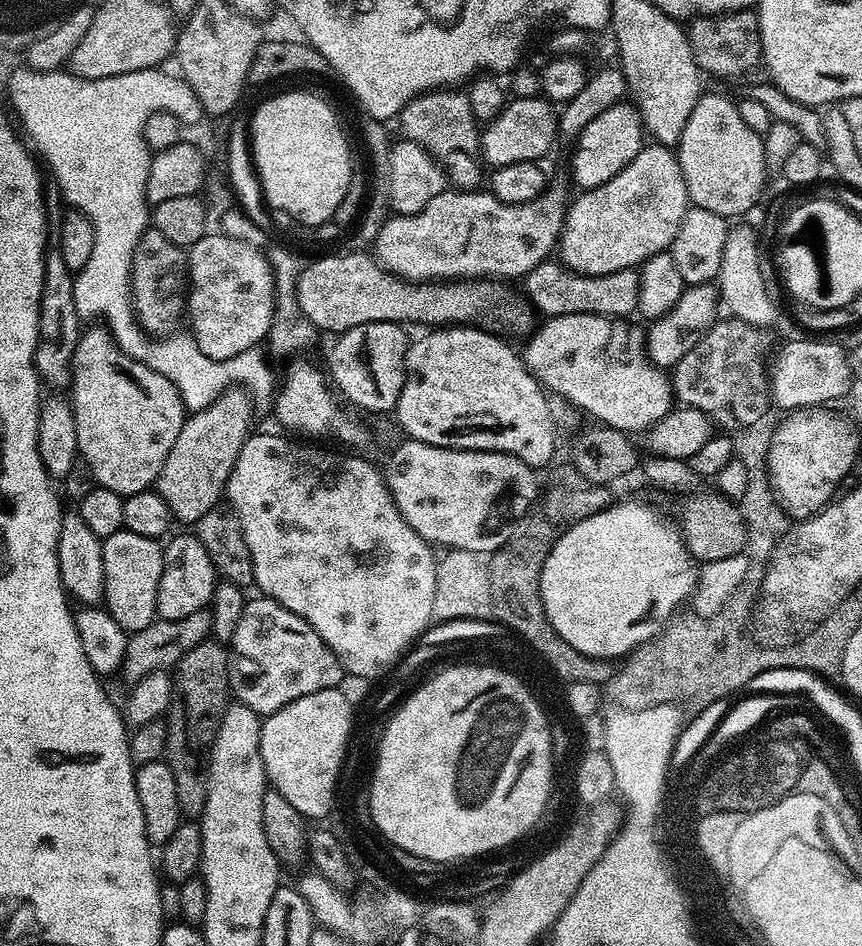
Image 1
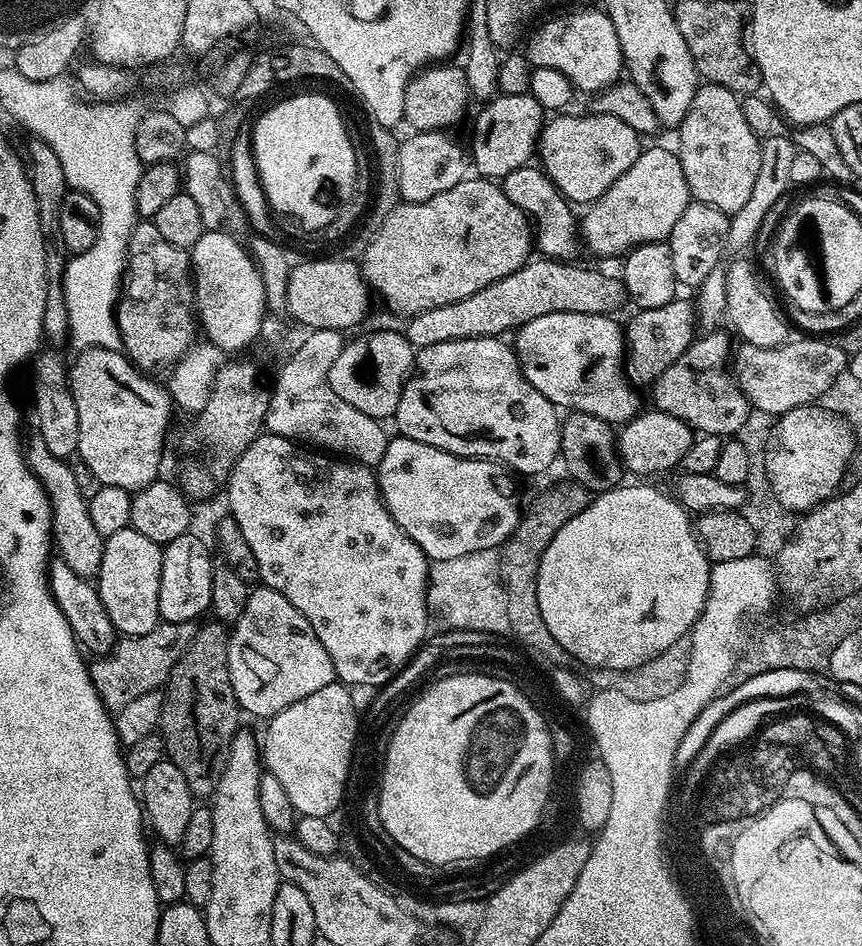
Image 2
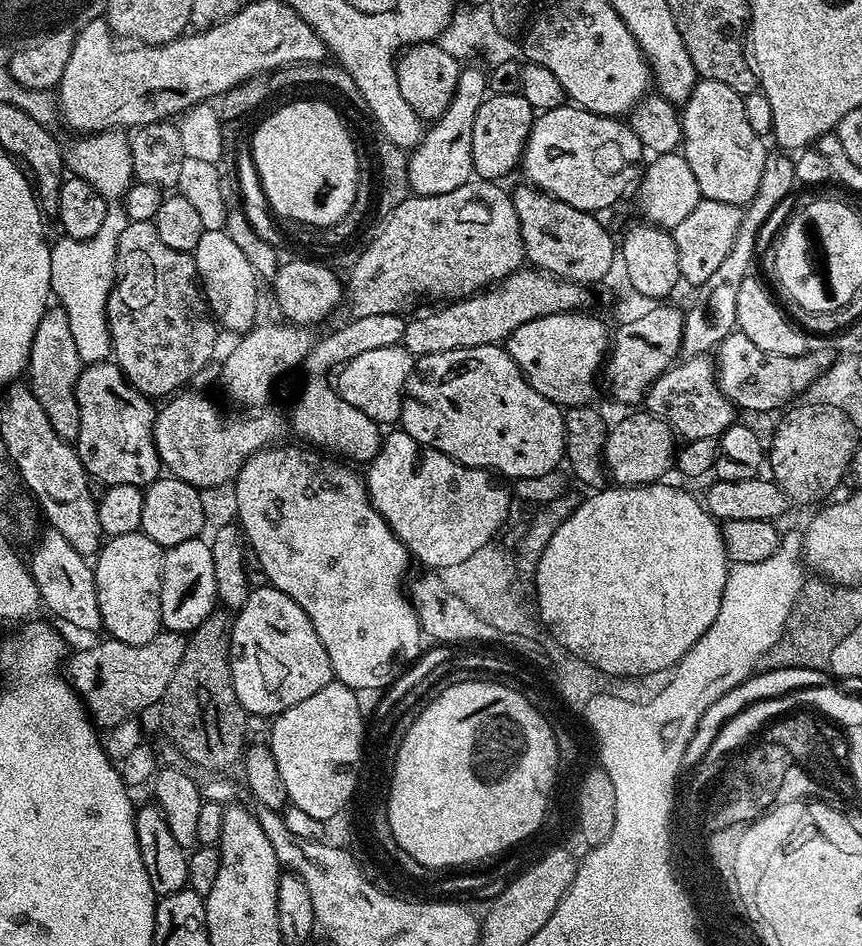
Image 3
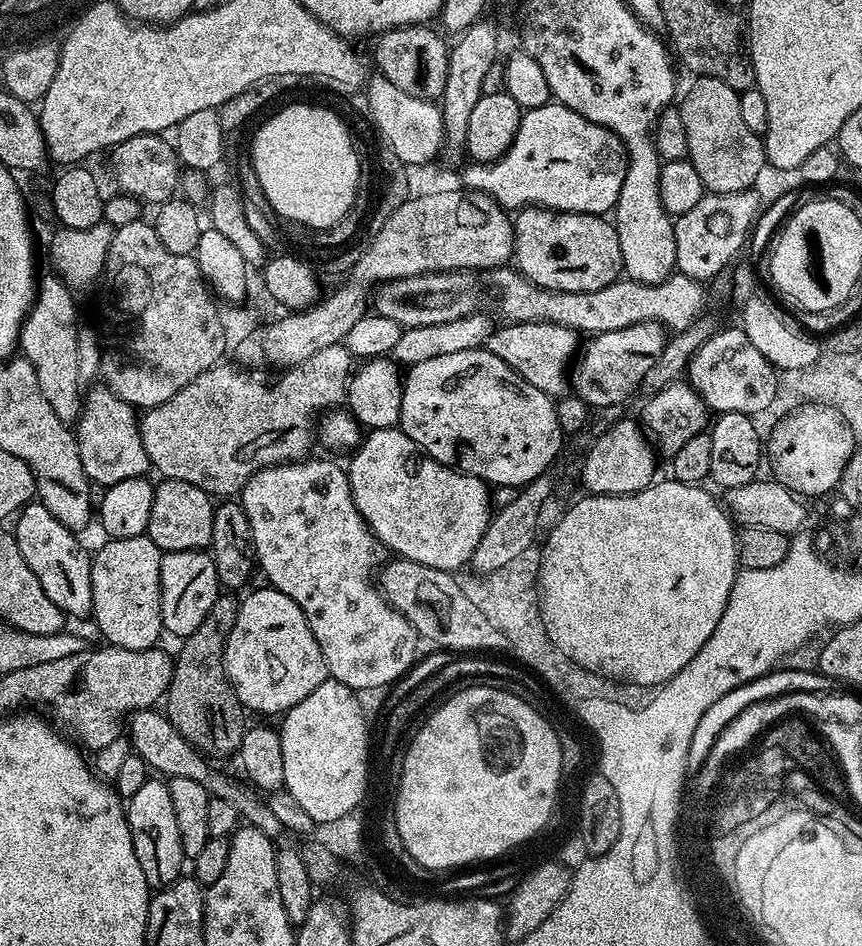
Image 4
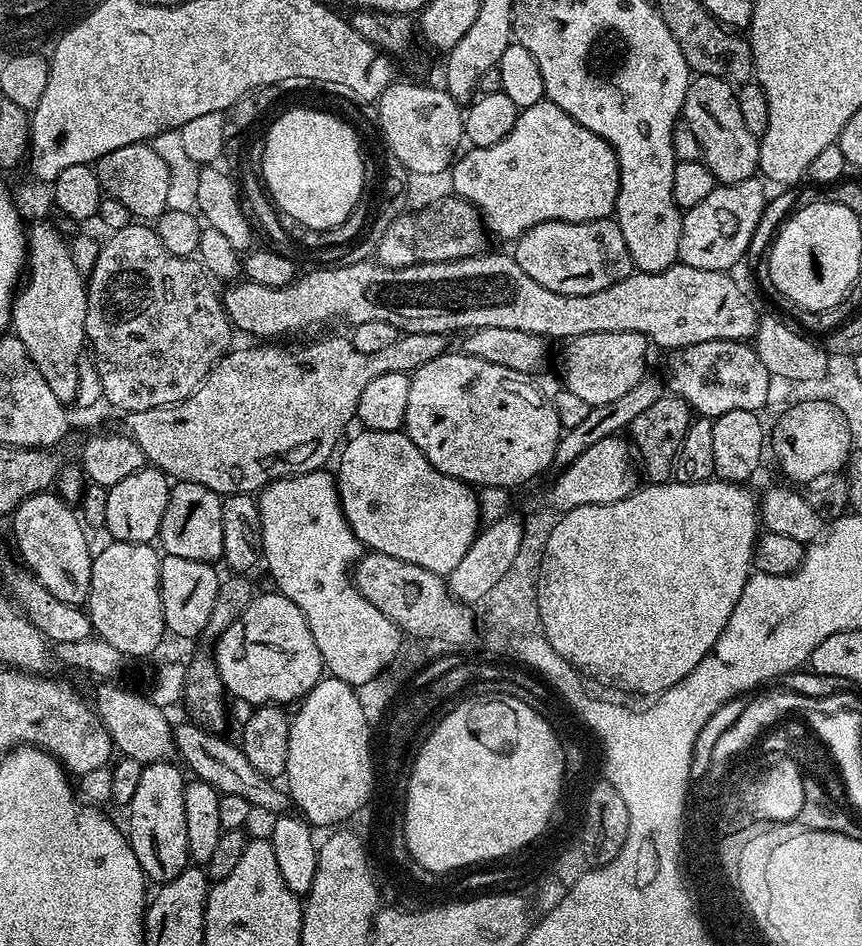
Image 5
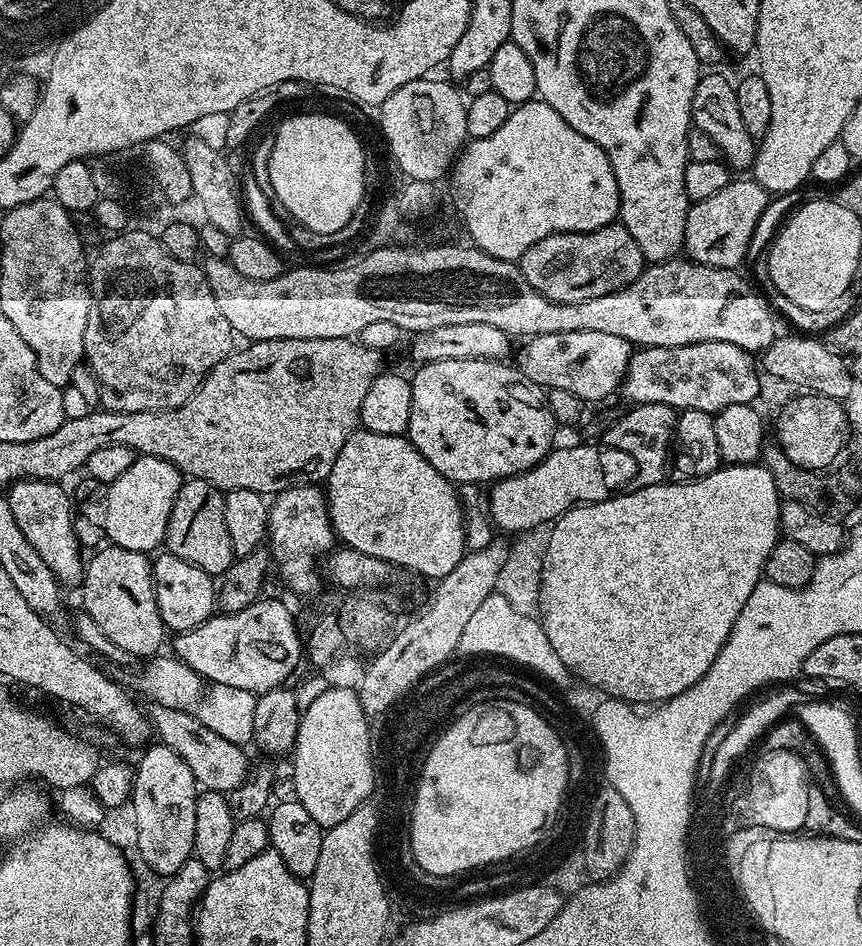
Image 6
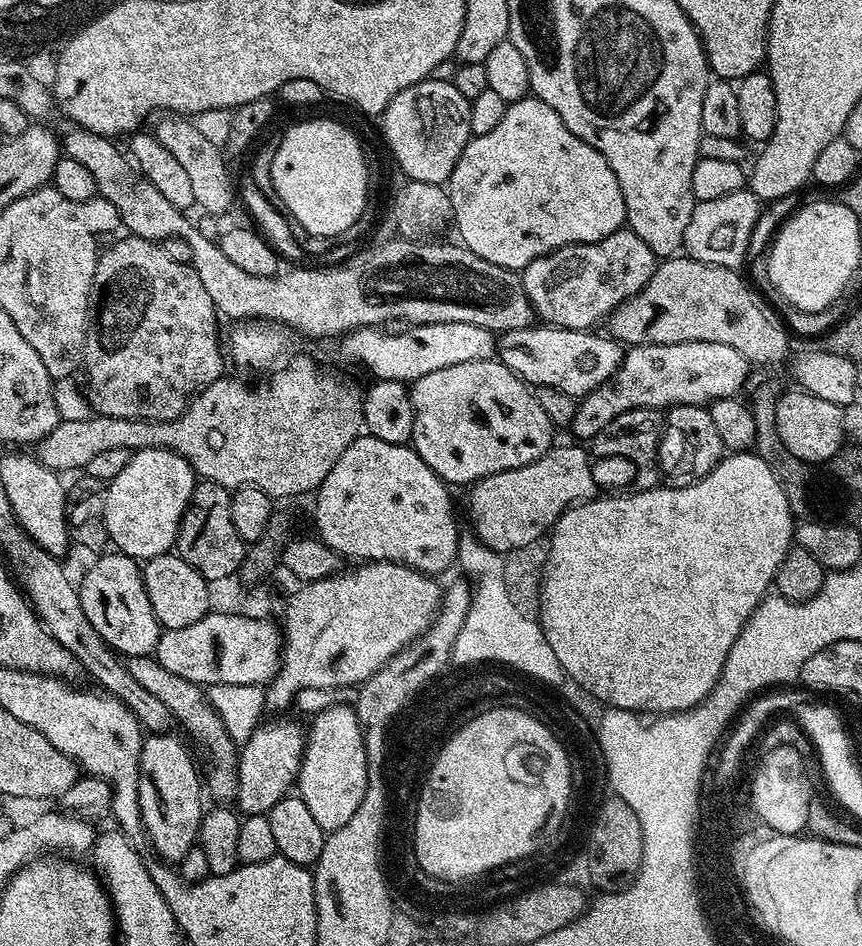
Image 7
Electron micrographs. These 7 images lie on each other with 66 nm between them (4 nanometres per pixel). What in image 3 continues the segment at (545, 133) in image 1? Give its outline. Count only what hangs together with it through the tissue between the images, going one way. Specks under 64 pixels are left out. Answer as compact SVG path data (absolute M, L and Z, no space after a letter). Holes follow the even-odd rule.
M517 93L506 94L505 96L489 95L478 106L474 114L474 146L472 147L472 171L479 179L493 182L503 181L503 176L508 176L512 171L517 171L524 155L524 147L528 141L528 135L532 129L534 119L534 109L526 98Z

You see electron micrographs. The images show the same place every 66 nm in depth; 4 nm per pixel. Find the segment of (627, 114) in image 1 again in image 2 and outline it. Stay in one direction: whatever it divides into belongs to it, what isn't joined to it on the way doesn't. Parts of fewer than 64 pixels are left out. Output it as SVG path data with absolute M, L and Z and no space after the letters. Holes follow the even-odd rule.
M568 114L557 115L545 123L544 131L540 133L538 160L540 156L541 161L539 160L539 163L542 165L544 172L552 179L557 190L564 195L565 200L571 202L573 205L581 204L581 206L587 206L593 204L602 194L606 194L606 190L610 190L610 186L614 186L614 182L618 182L618 178L622 178L622 174L626 174L626 170L630 170L630 166L634 166L634 162L638 159L642 151L642 137L636 132L633 125L627 124L626 121L617 116L602 116L599 114L587 114L588 116L564 115Z

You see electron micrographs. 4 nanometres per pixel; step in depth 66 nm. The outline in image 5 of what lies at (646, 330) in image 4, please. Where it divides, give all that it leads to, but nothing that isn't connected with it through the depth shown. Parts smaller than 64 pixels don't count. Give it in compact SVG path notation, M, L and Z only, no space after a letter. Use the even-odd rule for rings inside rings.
M599 332L585 336L573 336L567 341L564 352L564 382L563 387L578 394L579 398L591 405L602 402L614 402L627 394L632 387L638 386L640 379L646 375L644 363L648 360L650 341L647 336L637 332Z

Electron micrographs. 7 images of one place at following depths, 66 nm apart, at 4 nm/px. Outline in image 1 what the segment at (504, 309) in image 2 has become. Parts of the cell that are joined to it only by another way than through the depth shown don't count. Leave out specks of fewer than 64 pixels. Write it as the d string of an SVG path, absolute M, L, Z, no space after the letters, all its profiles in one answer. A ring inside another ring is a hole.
M545 262L534 266L534 270L530 270L527 276L523 277L522 284L524 284L523 295L527 303L539 315L541 312L541 317L544 318L566 314L628 318L636 312L638 306L640 274L637 269L627 268L605 276L583 276L572 272L559 262Z

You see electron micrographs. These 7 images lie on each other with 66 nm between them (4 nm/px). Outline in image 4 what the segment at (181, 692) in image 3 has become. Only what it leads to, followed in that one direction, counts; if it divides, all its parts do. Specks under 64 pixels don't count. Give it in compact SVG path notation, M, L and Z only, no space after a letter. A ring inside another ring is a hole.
M232 594L216 597L210 614L202 618L194 634L183 637L180 653L175 653L172 665L172 681L166 693L166 715L182 738L191 744L217 752L220 756L239 753L240 743L244 737L246 709L241 704L238 694L228 681L224 669L224 651L230 630L238 622L240 600ZM228 595L228 596L227 596ZM209 748L209 749L208 749Z

